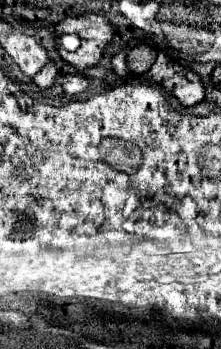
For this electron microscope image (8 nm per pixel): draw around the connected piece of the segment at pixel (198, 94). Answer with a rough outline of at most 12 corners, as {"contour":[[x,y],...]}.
{"contour":[[184,67],[184,93],[172,93],[184,107],[204,99],[200,75]]}

